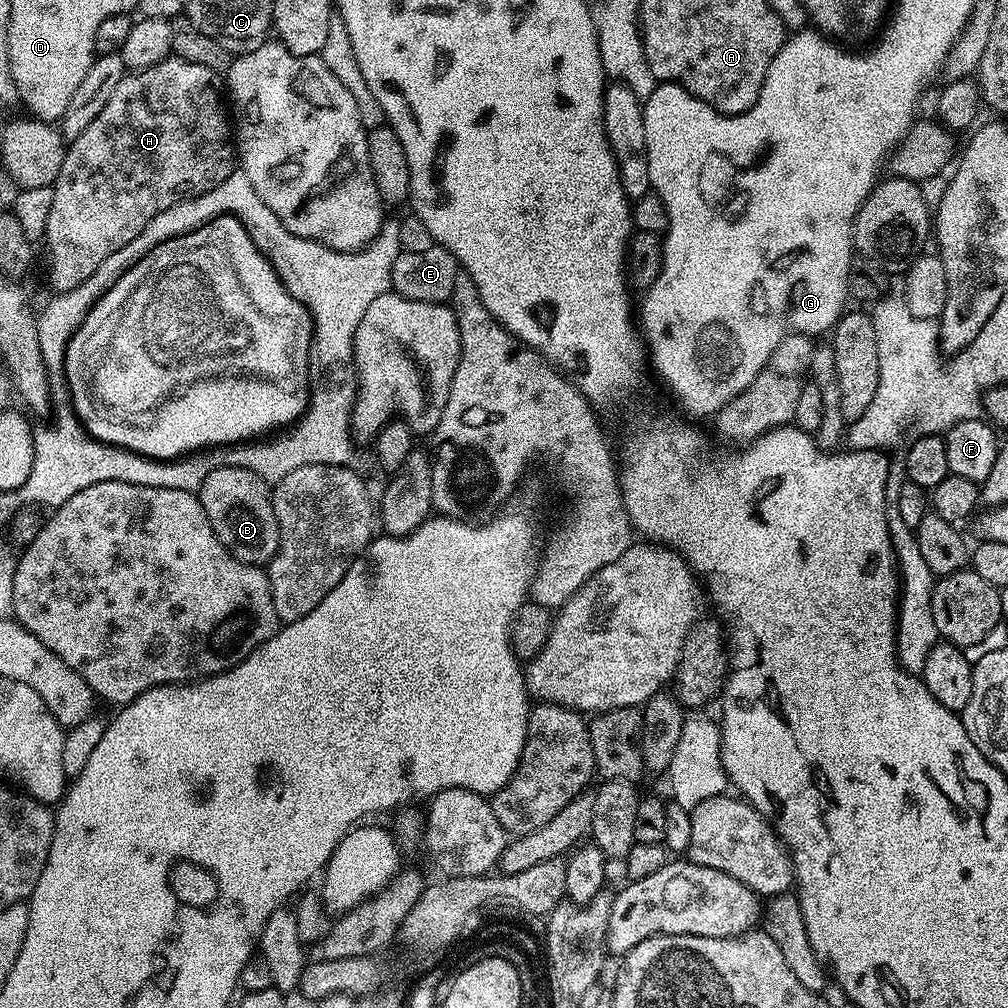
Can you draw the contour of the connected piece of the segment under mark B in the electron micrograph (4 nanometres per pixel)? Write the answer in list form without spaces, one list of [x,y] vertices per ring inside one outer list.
[[[226,462],[202,482],[198,493],[204,513],[214,526],[214,534],[234,558],[247,564],[267,566],[279,548],[279,524],[272,505],[269,481],[263,480],[256,469],[243,468],[235,462]]]

